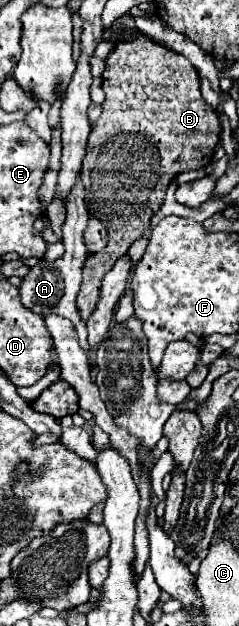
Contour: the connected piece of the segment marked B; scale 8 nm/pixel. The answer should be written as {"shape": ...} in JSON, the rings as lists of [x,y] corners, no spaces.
{"shape":[[[142,36],[138,40],[114,46],[112,54],[106,60],[102,80],[106,100],[102,104],[102,116],[90,132],[80,176],[88,196],[90,214],[108,228],[108,246],[104,248],[104,252],[90,254],[84,264],[84,280],[78,296],[78,308],[84,322],[90,318],[98,304],[104,274],[112,268],[114,260],[128,252],[132,242],[140,238],[142,232],[148,228],[150,218],[160,210],[168,184],[180,172],[206,168],[212,162],[214,148],[220,142],[218,112],[204,102],[200,94],[200,76],[186,56]]]}

